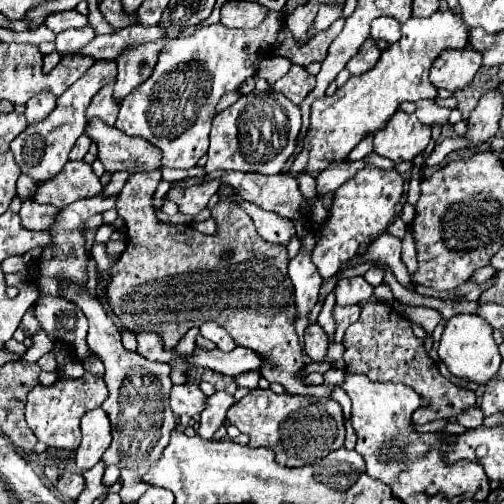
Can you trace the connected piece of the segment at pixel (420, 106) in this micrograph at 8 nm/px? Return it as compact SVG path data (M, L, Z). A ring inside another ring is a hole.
M421 100L417 102L417 110L415 110L417 118L429 126L433 124L443 126L449 120L449 112L451 112L449 108L441 108L435 100Z

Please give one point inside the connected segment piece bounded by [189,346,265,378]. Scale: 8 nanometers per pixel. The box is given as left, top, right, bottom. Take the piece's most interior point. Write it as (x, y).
(233, 363)

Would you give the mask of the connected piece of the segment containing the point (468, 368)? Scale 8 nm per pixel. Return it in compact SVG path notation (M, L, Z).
M459 314L447 320L441 340L439 340L437 354L451 374L469 378L477 384L487 384L489 378L497 374L499 364L503 362L497 350L497 344L493 340L493 328L489 326L489 322L481 316L469 316L469 314Z

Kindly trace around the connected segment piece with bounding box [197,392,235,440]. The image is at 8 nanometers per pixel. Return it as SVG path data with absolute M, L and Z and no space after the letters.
M215 392L213 396L205 398L205 410L201 412L199 430L197 430L197 434L203 440L211 440L213 438L213 434L217 432L217 428L225 420L225 412L229 410L229 406L233 402L235 402L233 396L229 396L227 392Z

